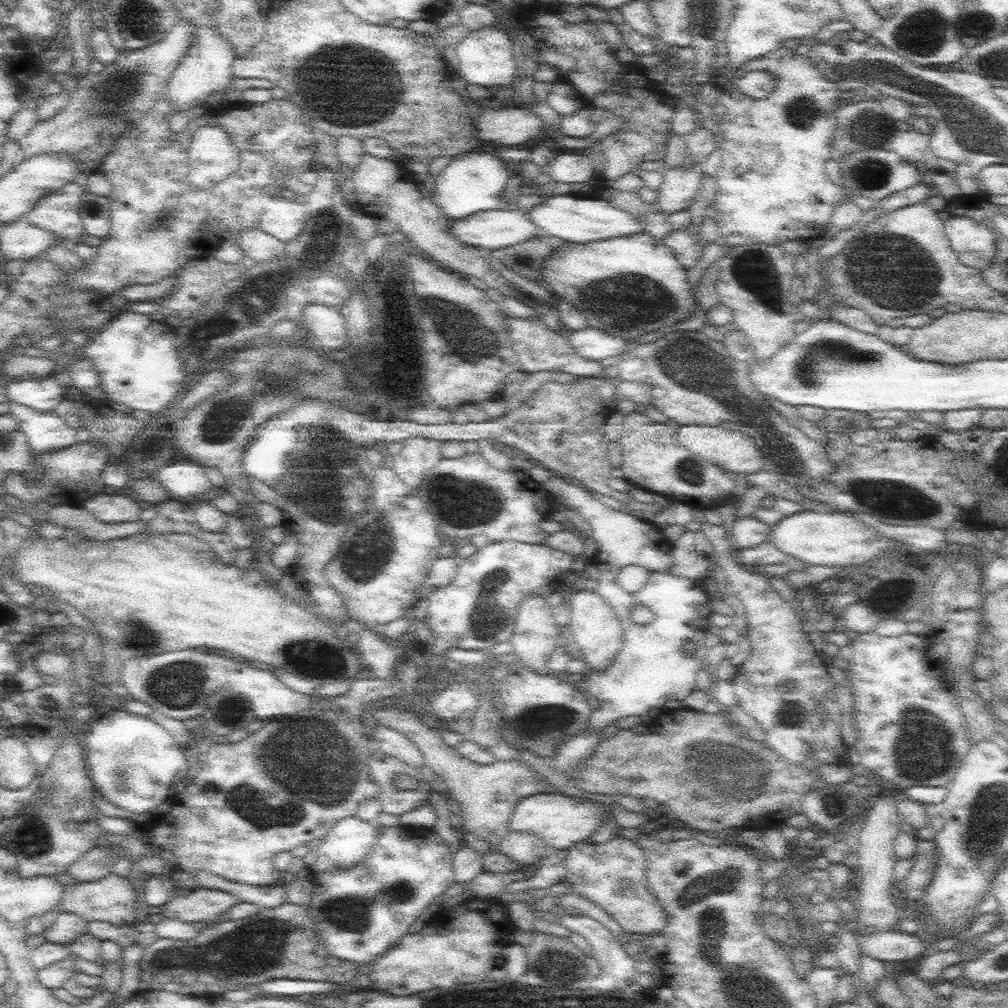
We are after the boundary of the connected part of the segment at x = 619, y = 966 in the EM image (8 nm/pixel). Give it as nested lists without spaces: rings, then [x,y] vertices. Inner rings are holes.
[[[570,915],[566,918],[566,922],[562,922],[562,926],[568,928],[571,932],[577,932],[591,945],[593,956],[596,958],[600,966],[597,979],[592,982],[592,990],[600,990],[600,992],[612,992],[612,990],[621,990],[624,987],[636,984],[639,978],[638,962],[632,959],[622,947],[620,940],[613,932],[604,924],[588,915]]]

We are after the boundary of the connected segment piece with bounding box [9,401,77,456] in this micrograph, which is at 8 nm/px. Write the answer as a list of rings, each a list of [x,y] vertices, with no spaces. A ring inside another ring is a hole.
[[[10,402],[11,415],[20,422],[20,428],[28,437],[34,456],[48,454],[76,443],[76,432],[58,416],[55,410],[36,411],[28,406]]]

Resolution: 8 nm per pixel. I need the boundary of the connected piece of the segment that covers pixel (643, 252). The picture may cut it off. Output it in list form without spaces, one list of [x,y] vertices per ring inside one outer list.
[[[648,233],[586,244],[565,242],[558,250],[550,253],[550,257],[541,264],[539,272],[542,283],[548,290],[557,298],[568,300],[572,306],[586,314],[588,326],[620,336],[632,344],[649,332],[690,318],[696,307],[696,298],[688,282],[687,272],[678,262],[676,254],[672,252],[672,248],[666,246],[663,239],[654,238]]]

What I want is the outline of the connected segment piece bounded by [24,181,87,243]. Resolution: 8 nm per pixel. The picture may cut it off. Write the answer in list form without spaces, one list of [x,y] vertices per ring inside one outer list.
[[[72,181],[60,190],[40,197],[40,201],[24,217],[34,226],[56,234],[60,243],[79,241],[85,234],[80,202],[86,192],[84,186]]]

